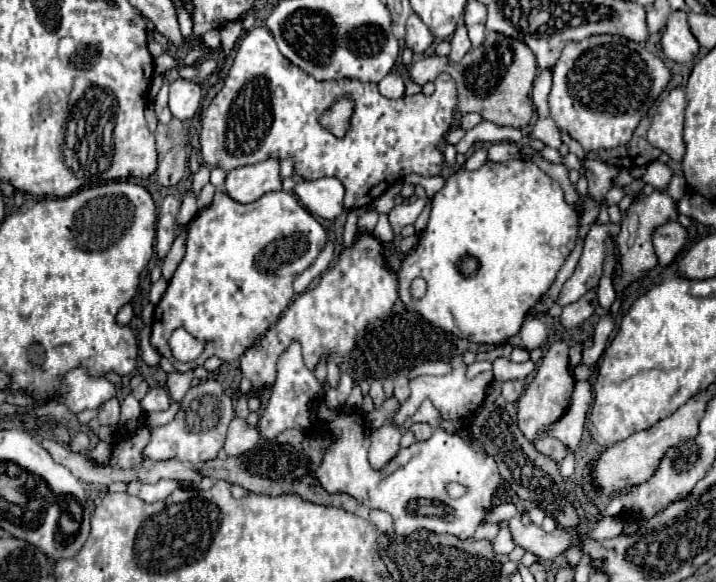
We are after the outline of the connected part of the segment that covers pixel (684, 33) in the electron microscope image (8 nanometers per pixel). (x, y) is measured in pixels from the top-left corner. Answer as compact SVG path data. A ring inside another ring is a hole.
M684 11L670 13L670 19L662 33L660 43L662 43L664 55L676 63L690 63L700 49L696 37L688 27L688 19Z

